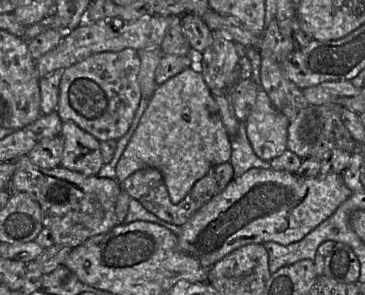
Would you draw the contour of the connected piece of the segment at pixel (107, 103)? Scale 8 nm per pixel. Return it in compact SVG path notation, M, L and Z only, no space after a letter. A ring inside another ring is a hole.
M131 48L98 53L65 69L56 108L59 117L63 122L74 122L98 141L120 139L129 130L139 107L139 70L139 52Z

